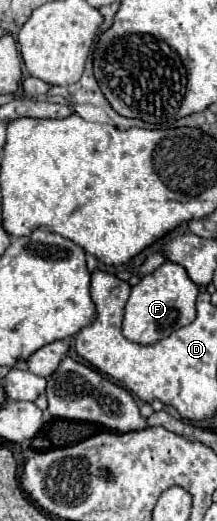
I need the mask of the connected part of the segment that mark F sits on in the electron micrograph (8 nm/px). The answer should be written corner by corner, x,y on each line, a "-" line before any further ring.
164,261
154,273
140,279
138,285
132,287
130,297
126,301
124,319
122,319
122,335
138,345
152,345
180,327
188,325
196,317
194,301
198,297
198,287
190,281
186,271
170,261

